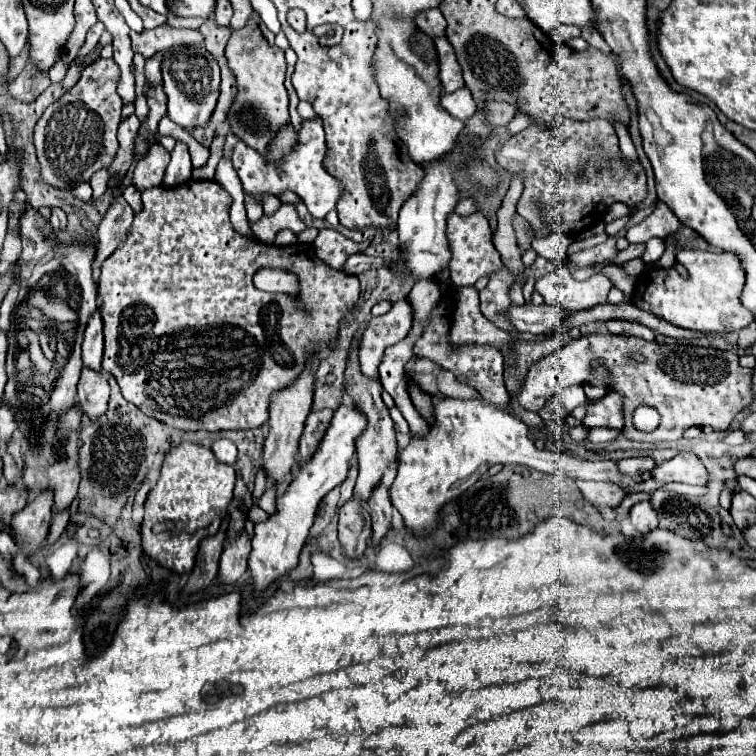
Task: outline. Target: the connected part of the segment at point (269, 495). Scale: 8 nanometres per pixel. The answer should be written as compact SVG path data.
M267 483L267 489L265 489L265 493L259 497L257 505L259 505L263 511L267 511L267 513L275 513L275 497L277 497L275 485L273 485L273 483Z

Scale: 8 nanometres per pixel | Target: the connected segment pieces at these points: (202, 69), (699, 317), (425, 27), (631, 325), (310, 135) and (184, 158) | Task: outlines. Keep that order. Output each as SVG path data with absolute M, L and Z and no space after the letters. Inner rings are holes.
M179 45L163 51L161 61L161 75L163 87L169 97L167 115L173 123L193 129L205 125L215 109L219 97L219 63L217 59L203 47L203 45Z
M683 249L675 257L675 265L669 269L649 267L637 279L637 291L633 291L631 303L665 319L671 325L699 331L699 333L729 333L747 327L753 321L753 313L739 301L739 293L745 285L741 263L733 253L711 253L697 249Z
M429 9L429 13L421 13L421 17L417 17L417 25L429 39L445 37L447 23L439 9Z
M607 321L607 331L613 335L633 335L633 337L641 337L645 341L653 341L655 333L635 321Z
M321 119L315 121L305 121L301 133L297 133L297 147L295 151L281 163L281 165L269 165L265 157L261 157L257 151L245 147L241 141L235 145L233 149L233 167L237 171L237 177L241 179L241 185L247 193L253 193L257 199L263 191L267 193L281 193L285 189L295 191L307 205L309 213L317 219L325 219L325 215L335 209L337 197L341 195L341 185L337 185L335 177L331 177L325 169L323 169L323 141L325 141L325 133L323 133L323 125Z
M177 141L175 149L171 151L171 163L165 171L163 187L171 189L171 187L177 187L177 185L183 185L185 181L191 179L191 171L193 171L193 165L191 165L189 149L187 149L185 143Z

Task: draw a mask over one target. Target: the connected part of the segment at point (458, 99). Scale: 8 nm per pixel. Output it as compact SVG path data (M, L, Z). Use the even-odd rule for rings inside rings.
M465 87L459 89L457 93L445 93L441 97L441 103L453 117L463 119L463 121L467 121L477 111L477 103L473 101L471 93Z

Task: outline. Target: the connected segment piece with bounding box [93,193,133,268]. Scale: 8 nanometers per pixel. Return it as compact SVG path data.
M119 193L109 203L107 213L103 221L99 223L99 231L97 231L99 245L97 245L94 268L101 266L105 259L115 251L115 247L121 245L121 237L127 235L131 223L133 223L133 209L127 205L123 195Z

